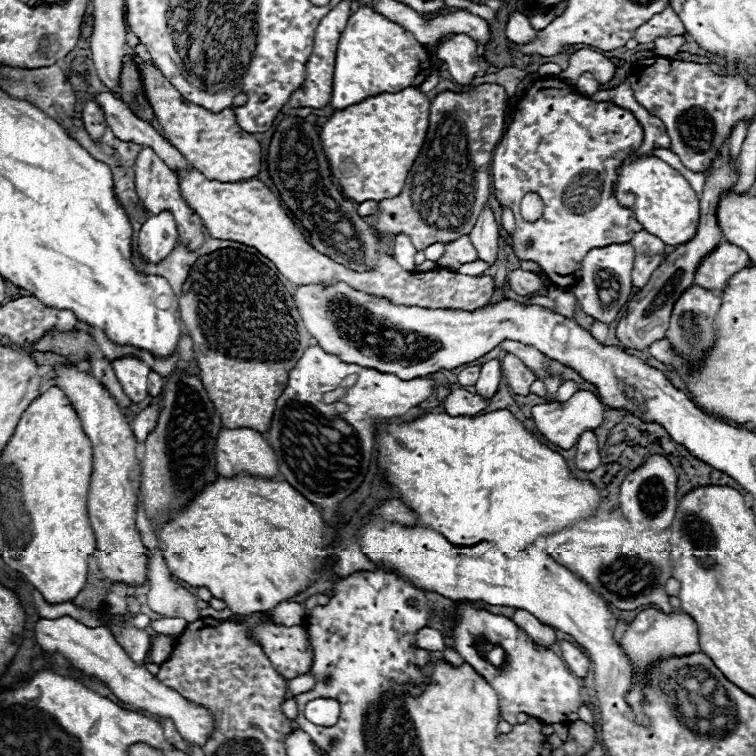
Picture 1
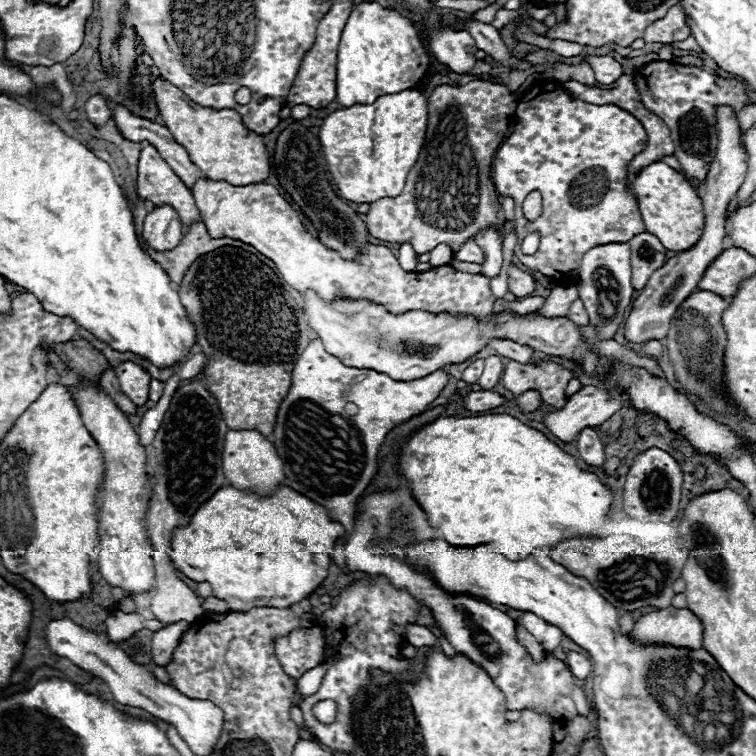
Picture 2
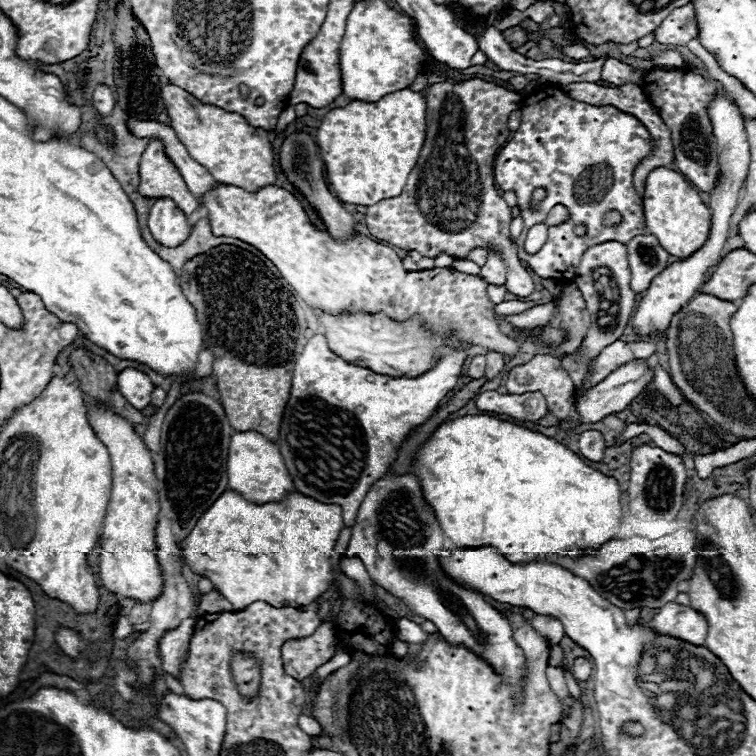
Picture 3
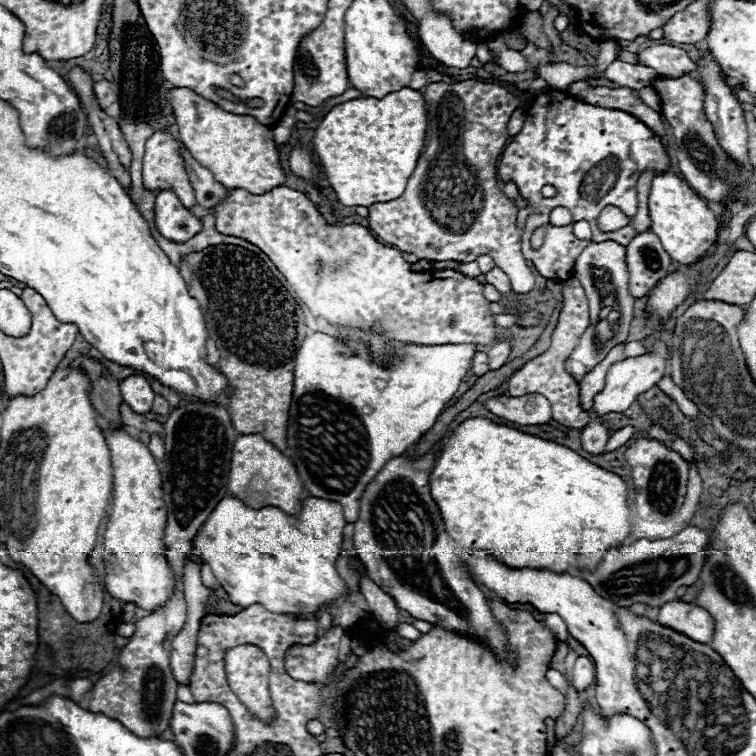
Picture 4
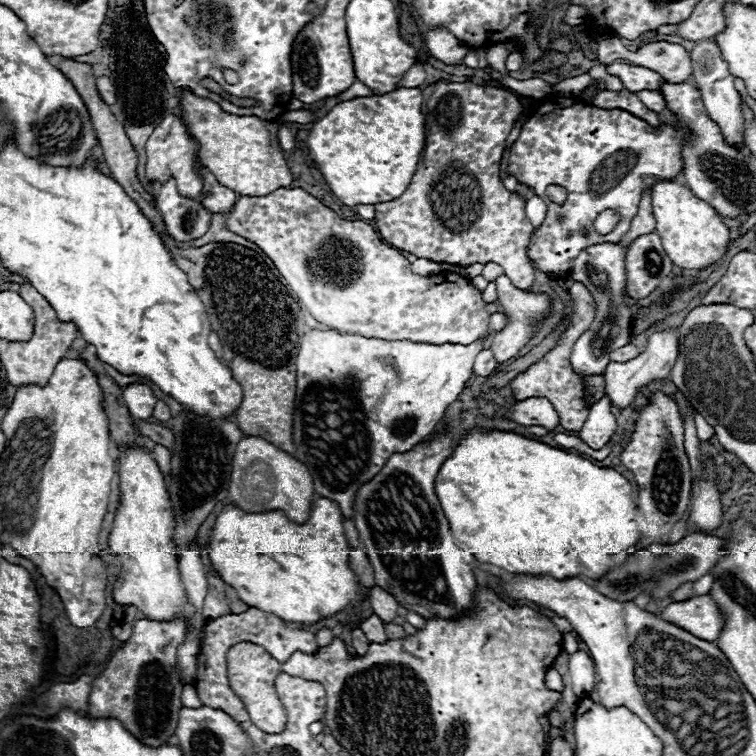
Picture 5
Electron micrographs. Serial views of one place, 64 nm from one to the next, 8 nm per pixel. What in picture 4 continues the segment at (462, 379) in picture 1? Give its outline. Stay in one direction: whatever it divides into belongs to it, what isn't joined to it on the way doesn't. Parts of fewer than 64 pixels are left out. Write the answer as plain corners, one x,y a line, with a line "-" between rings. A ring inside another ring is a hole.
476,352
476,354
474,354
470,372
472,372
474,376
484,376
484,374
488,372
488,356
486,356
486,352

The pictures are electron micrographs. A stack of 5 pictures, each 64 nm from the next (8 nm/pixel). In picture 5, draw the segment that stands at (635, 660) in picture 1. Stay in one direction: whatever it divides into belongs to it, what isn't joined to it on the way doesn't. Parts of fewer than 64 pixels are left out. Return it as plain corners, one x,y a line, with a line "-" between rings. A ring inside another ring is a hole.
708,594
690,598
686,602
672,602
662,610
660,616
662,620
708,642
714,642
722,630
722,618

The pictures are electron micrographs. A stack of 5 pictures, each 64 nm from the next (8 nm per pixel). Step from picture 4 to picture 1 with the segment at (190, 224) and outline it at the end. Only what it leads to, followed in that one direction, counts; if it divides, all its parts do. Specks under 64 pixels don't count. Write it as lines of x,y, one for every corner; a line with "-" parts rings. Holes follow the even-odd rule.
168,210
150,216
140,232
138,232
138,242
136,242
136,252
142,258
144,264
158,264
162,262
172,250
174,244
178,242
178,228

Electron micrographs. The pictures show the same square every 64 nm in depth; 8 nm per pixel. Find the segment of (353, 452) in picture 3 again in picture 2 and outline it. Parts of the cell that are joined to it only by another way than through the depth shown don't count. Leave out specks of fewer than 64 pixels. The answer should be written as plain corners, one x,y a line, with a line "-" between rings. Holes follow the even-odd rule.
318,338
312,340
292,370
290,390
280,402
274,434
270,436
282,458
286,484
324,506
330,518
350,532
354,528
354,502
378,470
376,458
384,436
394,424
424,412
442,392
448,378
446,372
436,370
410,382
392,380
374,370
346,366
328,354
-
348,384
352,384
350,392
342,396
-
348,402
356,406
354,414
346,412
-
342,424
348,424
348,428

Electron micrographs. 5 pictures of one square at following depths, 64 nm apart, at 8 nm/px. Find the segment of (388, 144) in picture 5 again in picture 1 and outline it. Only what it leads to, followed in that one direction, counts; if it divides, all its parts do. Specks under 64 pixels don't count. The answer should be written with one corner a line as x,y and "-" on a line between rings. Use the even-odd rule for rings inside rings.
404,88
396,94
368,96
358,104
334,112
322,126
320,138
328,156
332,176
346,198
354,202
384,200
398,196
406,176
420,154
428,130
430,100
420,88

